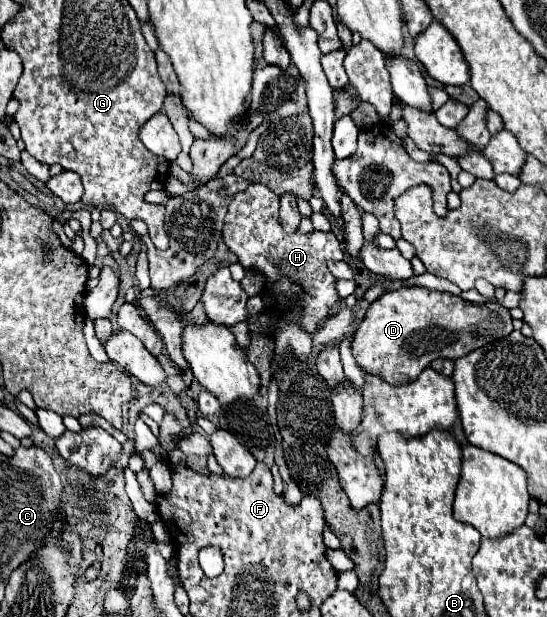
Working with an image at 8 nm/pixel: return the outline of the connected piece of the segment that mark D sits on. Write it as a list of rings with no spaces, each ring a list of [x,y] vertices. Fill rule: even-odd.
[[[402,286],[374,300],[350,342],[352,356],[364,374],[378,376],[390,386],[414,382],[436,358],[462,358],[512,332],[508,308],[496,302],[472,304],[448,292]]]

